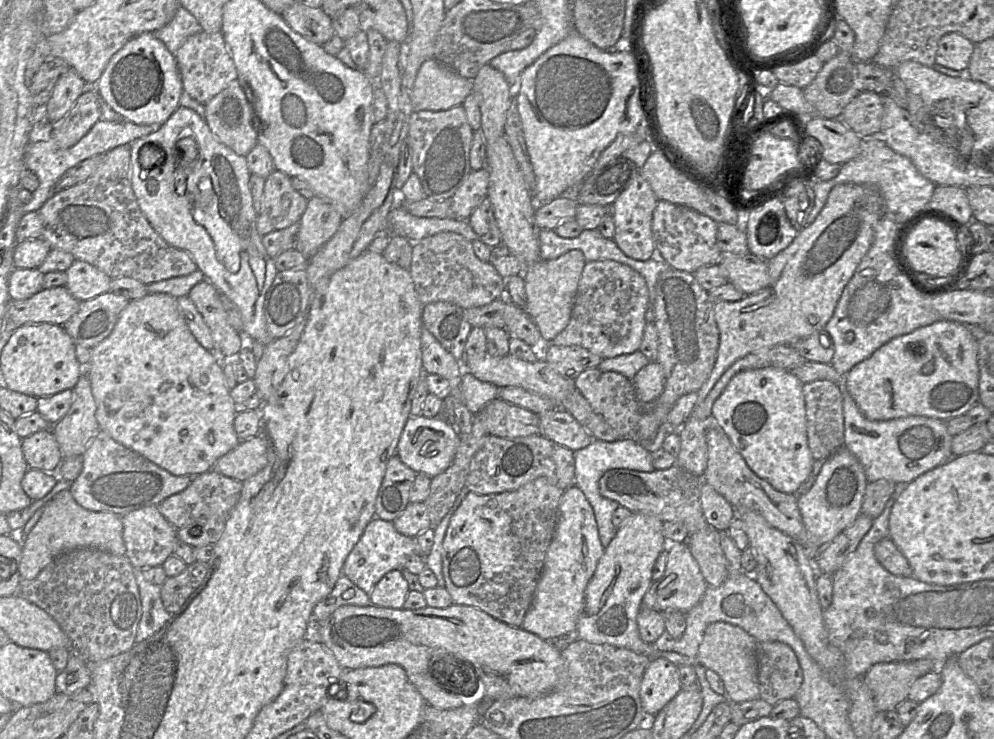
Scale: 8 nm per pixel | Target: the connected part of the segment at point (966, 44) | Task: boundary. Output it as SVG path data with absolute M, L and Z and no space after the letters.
M960 33L943 35L935 56L935 63L957 71L966 70L975 44Z

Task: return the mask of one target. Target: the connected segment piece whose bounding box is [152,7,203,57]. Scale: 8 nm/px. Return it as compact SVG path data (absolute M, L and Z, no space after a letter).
M179 7L175 16L167 25L152 33L165 44L175 57L177 50L185 40L201 31L203 30L197 19L188 10Z

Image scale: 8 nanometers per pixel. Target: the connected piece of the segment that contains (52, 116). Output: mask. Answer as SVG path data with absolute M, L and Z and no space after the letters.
M68 70L57 81L46 104L46 120L54 125L60 122L86 91L86 82L74 71Z

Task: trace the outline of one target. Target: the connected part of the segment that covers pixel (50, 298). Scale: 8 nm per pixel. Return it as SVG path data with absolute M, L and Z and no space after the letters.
M65 286L42 289L26 300L10 301L7 318L18 327L26 324L65 324L79 309L75 299Z

